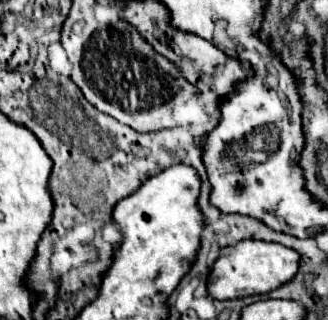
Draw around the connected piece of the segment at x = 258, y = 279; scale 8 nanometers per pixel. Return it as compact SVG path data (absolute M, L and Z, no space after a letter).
M243 240L219 250L207 276L207 294L215 300L233 300L253 294L265 294L289 282L299 268L299 254L291 248L261 240Z

